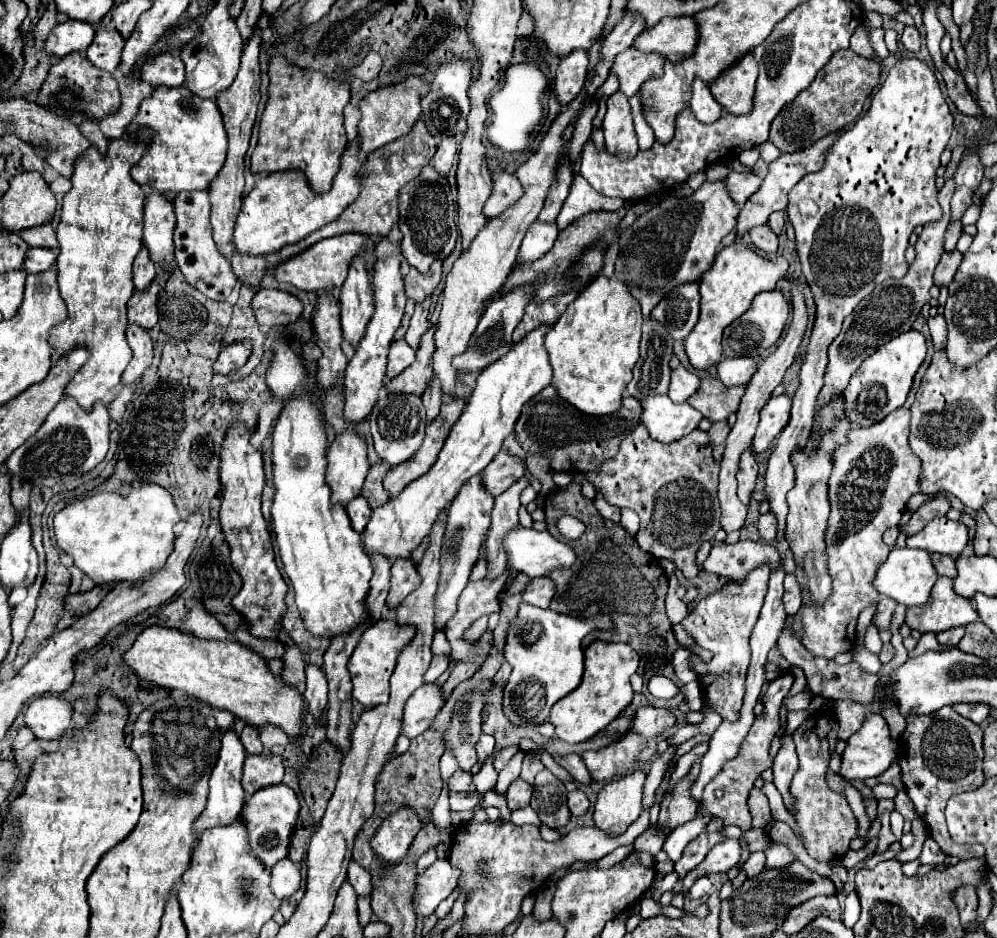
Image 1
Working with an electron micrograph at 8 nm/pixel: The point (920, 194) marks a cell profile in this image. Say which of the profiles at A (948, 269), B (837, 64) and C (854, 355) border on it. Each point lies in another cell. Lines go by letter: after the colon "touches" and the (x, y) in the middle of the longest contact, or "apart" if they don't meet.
A: apart
B: touches (850, 125)
C: touches (837, 336)

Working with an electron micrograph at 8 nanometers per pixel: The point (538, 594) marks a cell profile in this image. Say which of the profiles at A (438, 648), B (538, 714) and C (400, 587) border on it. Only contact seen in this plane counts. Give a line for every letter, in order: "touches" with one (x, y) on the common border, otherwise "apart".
A: apart
B: touches (535, 605)
C: apart

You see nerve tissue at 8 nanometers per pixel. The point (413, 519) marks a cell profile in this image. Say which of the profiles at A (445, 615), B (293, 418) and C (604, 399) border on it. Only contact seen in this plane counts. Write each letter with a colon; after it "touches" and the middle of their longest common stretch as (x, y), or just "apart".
A: touches (461, 489)
B: touches (363, 531)
C: touches (548, 356)

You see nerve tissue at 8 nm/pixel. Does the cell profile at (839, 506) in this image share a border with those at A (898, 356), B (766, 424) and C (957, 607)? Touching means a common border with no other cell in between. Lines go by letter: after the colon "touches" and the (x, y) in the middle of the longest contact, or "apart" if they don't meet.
A: touches (879, 421)
B: apart
C: apart

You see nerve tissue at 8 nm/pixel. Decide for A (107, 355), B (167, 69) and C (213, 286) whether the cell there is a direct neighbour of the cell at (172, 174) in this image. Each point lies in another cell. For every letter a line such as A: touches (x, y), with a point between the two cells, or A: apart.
A: touches (135, 164)
B: touches (169, 86)
C: touches (189, 191)

